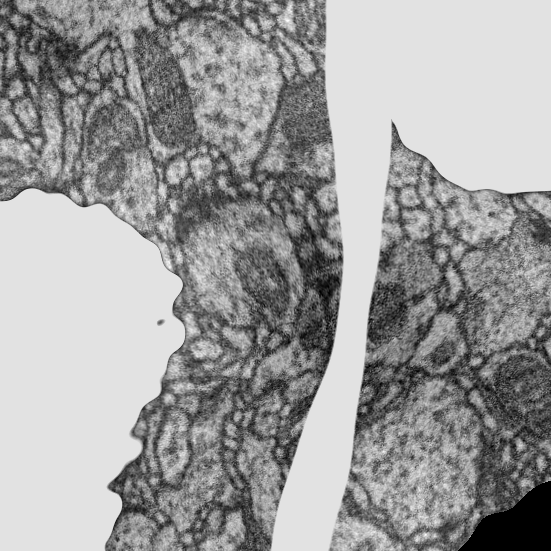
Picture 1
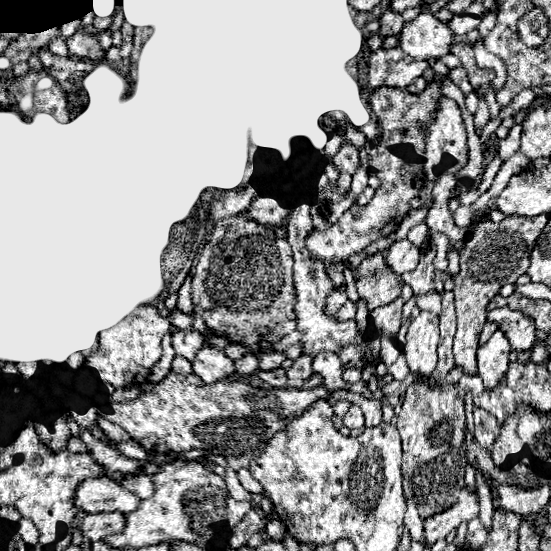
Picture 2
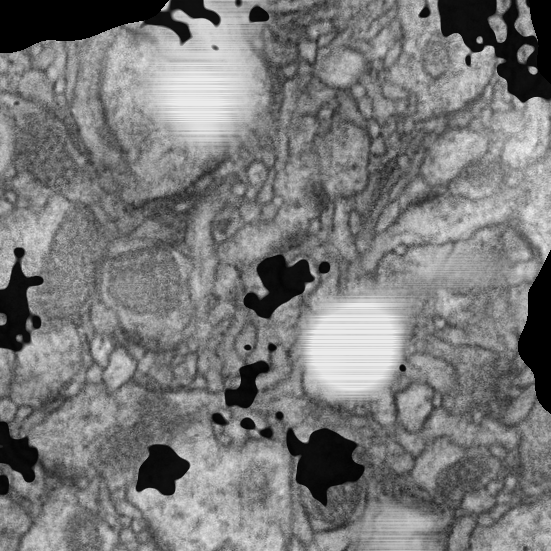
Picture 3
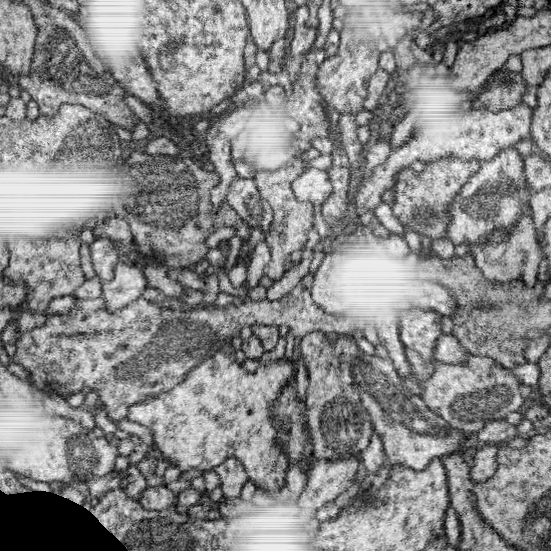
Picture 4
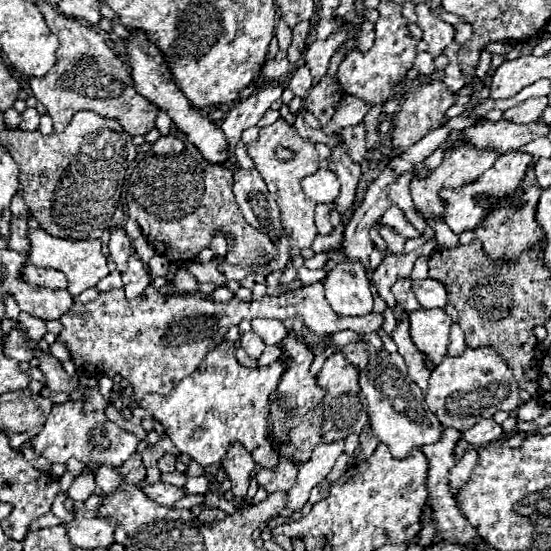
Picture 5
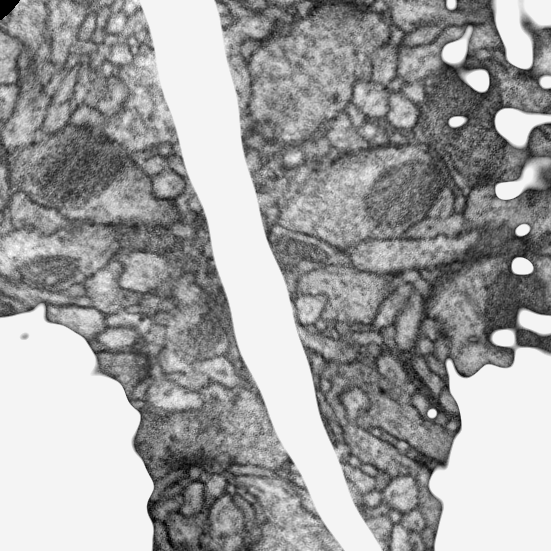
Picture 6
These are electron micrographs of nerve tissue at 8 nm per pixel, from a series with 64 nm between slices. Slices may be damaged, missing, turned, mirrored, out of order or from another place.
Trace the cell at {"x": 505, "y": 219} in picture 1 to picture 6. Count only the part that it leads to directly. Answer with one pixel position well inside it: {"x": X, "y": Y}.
{"x": 416, "y": 64}

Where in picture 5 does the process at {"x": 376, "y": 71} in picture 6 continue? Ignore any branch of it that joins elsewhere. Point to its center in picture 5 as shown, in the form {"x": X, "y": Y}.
{"x": 113, "y": 281}

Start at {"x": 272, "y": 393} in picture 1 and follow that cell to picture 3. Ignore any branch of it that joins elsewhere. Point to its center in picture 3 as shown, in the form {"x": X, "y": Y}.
{"x": 257, "y": 172}

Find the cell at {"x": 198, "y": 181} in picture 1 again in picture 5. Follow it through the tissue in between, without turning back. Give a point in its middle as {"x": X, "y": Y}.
{"x": 251, "y": 344}

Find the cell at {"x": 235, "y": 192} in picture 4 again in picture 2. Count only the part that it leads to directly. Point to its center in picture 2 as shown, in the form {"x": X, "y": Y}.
{"x": 336, "y": 270}

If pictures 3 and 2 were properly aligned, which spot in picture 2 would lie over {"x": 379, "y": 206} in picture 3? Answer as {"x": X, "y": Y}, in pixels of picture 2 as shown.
{"x": 481, "y": 180}

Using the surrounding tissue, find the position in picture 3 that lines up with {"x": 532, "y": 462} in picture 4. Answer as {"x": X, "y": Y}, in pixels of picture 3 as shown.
{"x": 504, "y": 541}

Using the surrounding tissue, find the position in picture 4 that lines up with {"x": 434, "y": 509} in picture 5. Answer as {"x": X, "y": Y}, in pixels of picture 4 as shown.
{"x": 460, "y": 515}

